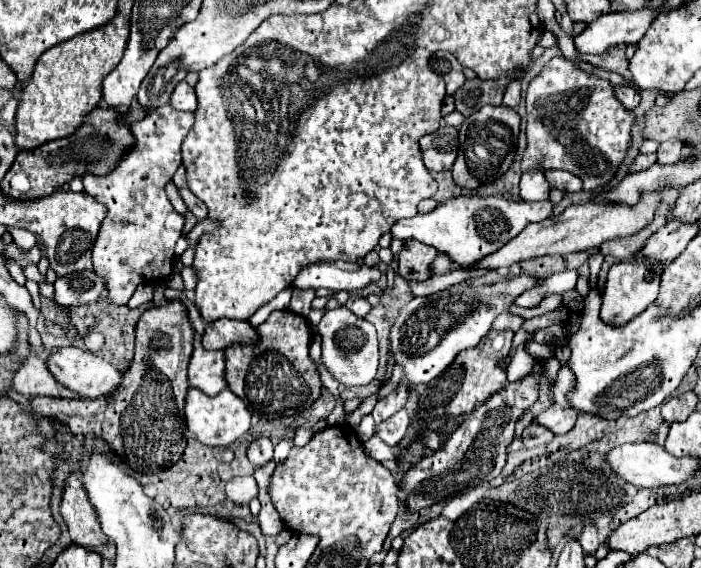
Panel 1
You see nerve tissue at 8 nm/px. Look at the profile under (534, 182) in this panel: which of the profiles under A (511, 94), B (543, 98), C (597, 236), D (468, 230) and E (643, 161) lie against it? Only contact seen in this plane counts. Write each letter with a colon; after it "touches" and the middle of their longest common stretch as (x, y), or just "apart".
A: apart
B: touches (535, 167)
C: apart
D: touches (533, 201)
E: apart

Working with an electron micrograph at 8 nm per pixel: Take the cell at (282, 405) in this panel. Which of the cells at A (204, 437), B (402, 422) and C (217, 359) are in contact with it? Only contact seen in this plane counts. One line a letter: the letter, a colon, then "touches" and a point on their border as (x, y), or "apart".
A: touches (241, 399)
B: apart
C: touches (224, 369)

